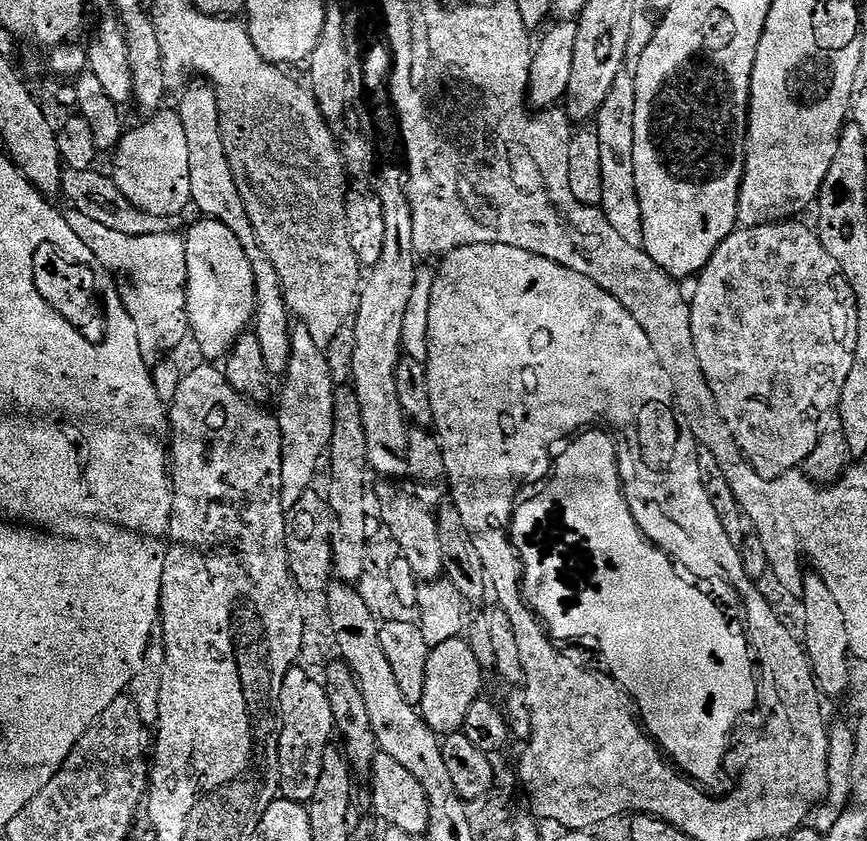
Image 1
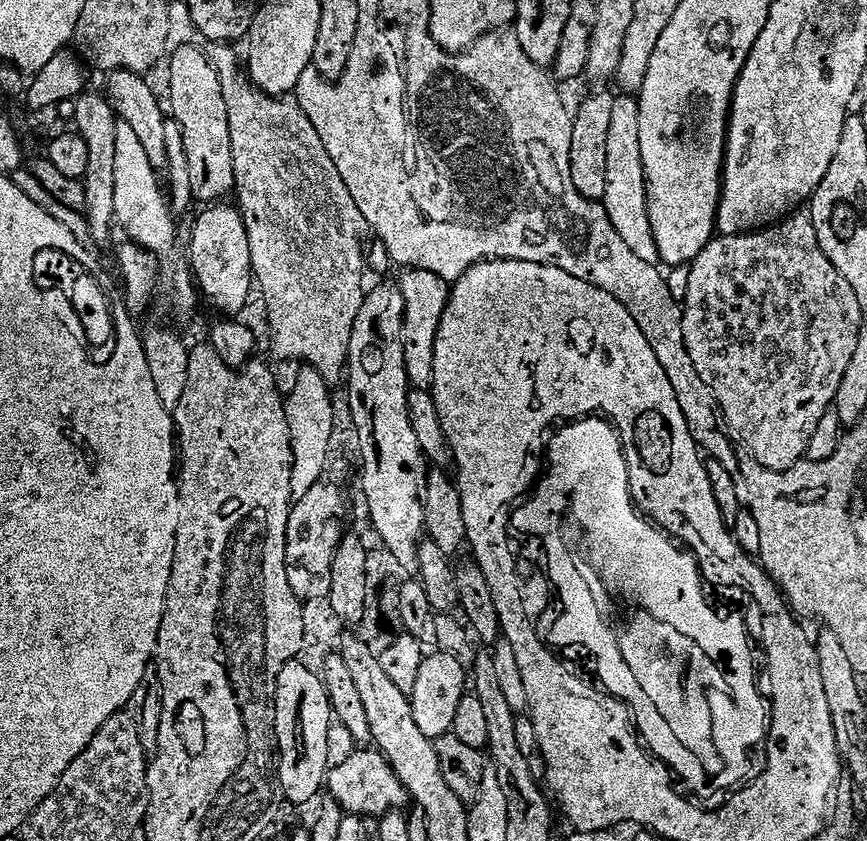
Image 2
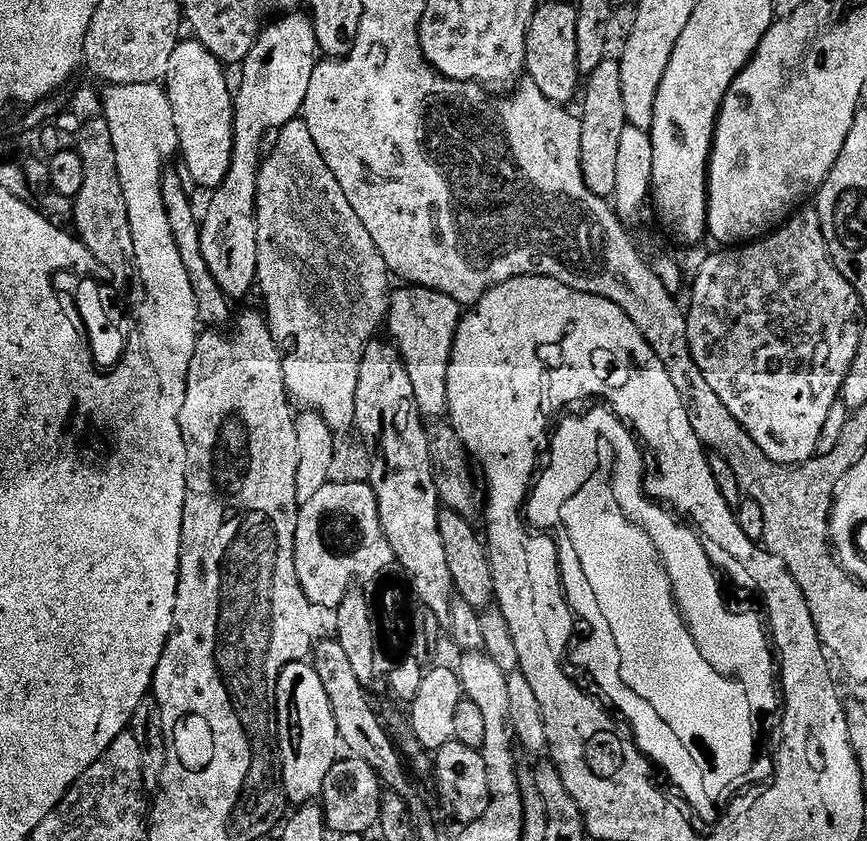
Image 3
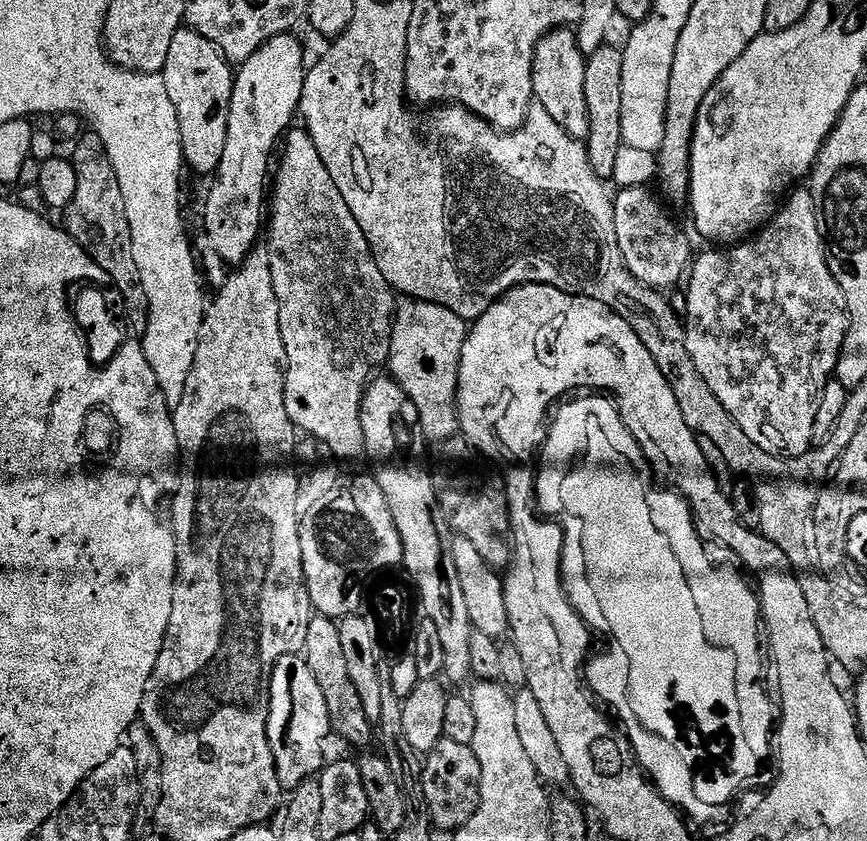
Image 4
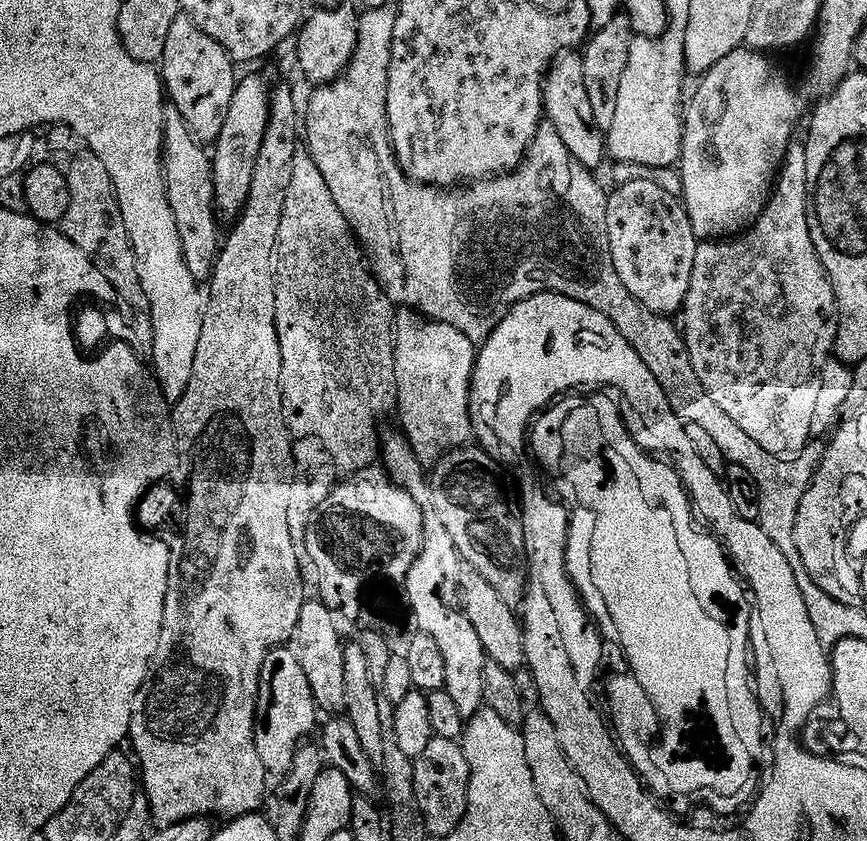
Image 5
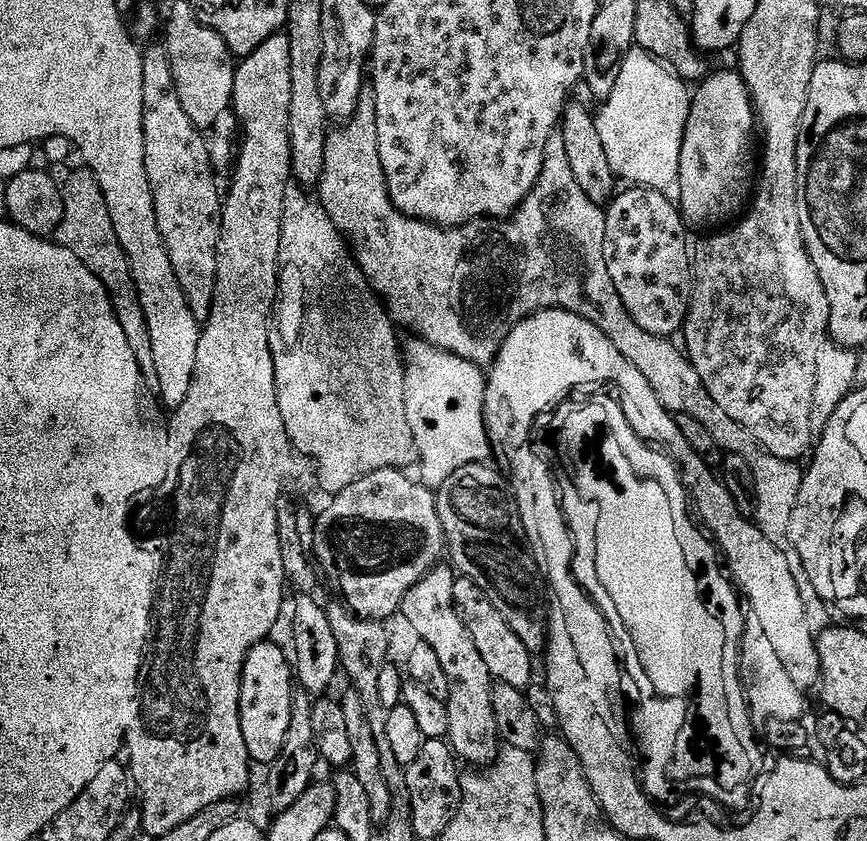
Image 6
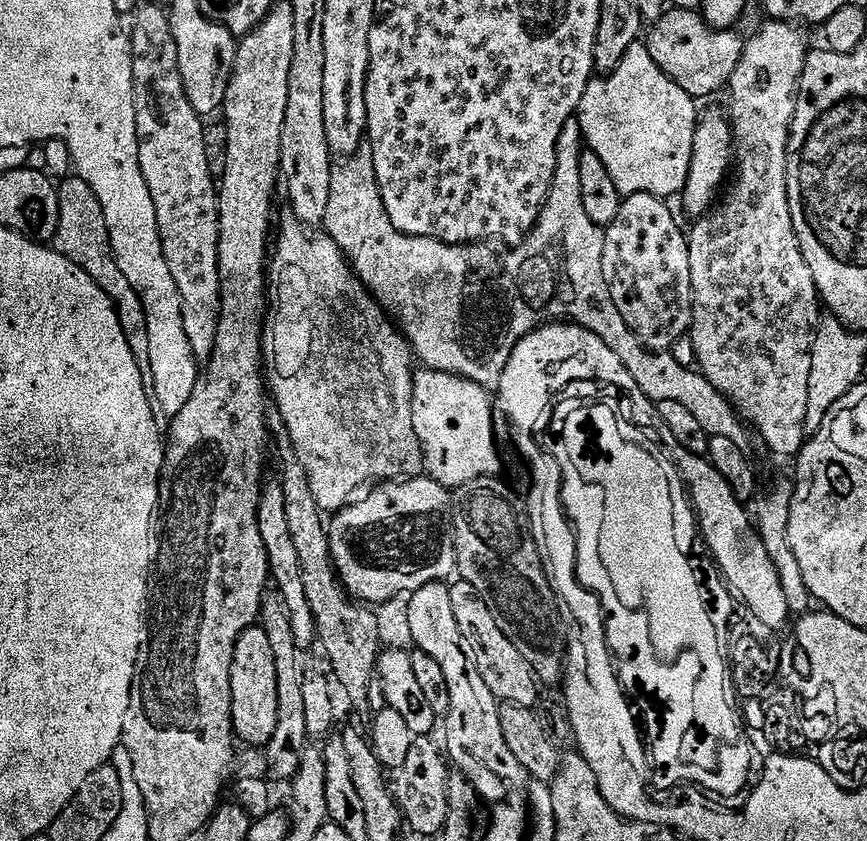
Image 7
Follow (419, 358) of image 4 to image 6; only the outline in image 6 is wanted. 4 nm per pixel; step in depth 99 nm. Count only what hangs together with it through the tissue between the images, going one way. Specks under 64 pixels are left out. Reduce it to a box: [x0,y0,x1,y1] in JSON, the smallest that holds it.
[402,338,493,490]

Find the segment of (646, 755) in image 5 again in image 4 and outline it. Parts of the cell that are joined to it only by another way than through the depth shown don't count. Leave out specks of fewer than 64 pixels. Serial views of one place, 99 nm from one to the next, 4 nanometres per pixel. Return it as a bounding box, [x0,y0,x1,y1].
[523,400,774,815]

